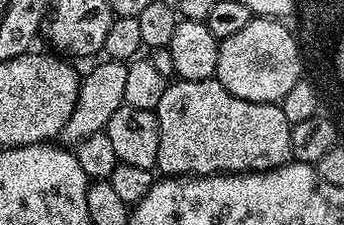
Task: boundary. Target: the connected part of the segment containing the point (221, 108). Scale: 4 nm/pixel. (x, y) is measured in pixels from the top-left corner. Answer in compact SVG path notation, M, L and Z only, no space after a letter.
M215 77L206 80L172 80L165 85L161 99L154 111L158 120L158 160L155 164L157 171L164 176L199 176L201 174L249 174L251 170L273 170L279 166L284 166L292 158L292 149L290 148L290 132L292 123L286 120L286 112L275 102L251 102L242 100L230 92Z

